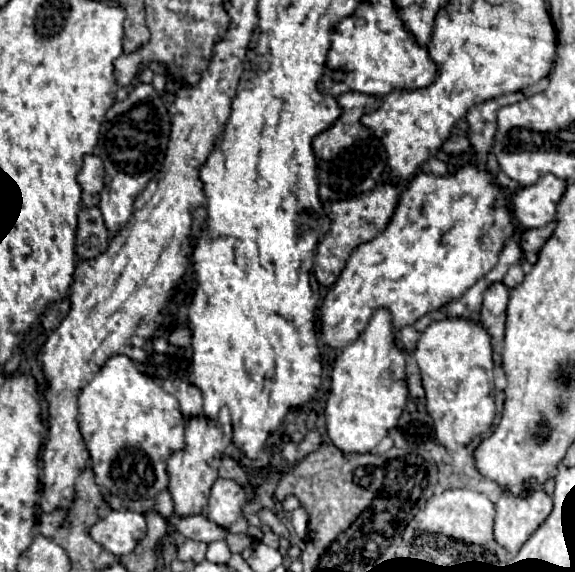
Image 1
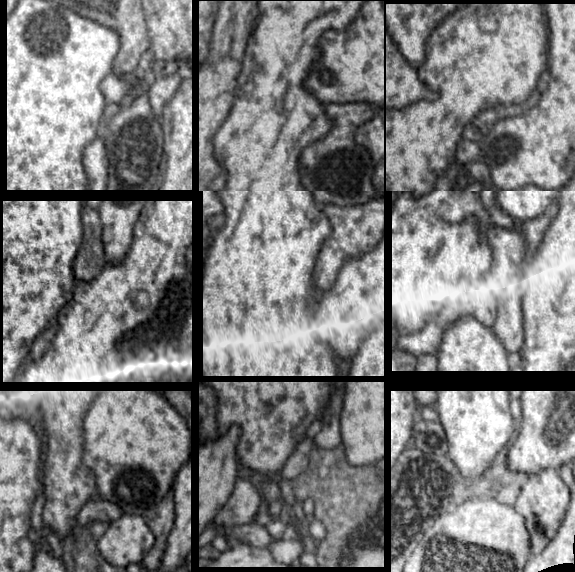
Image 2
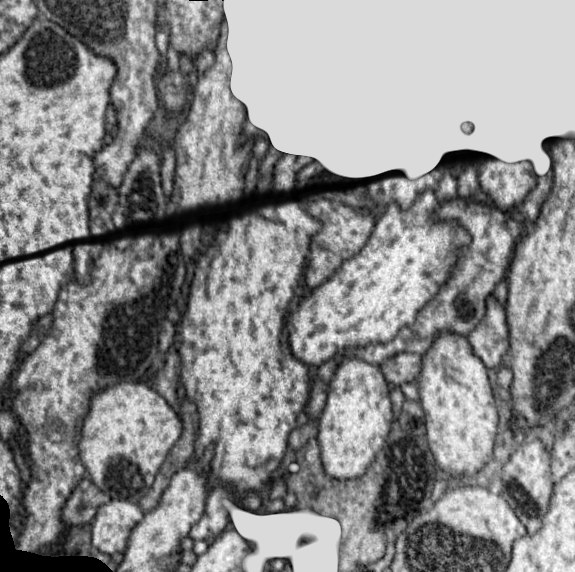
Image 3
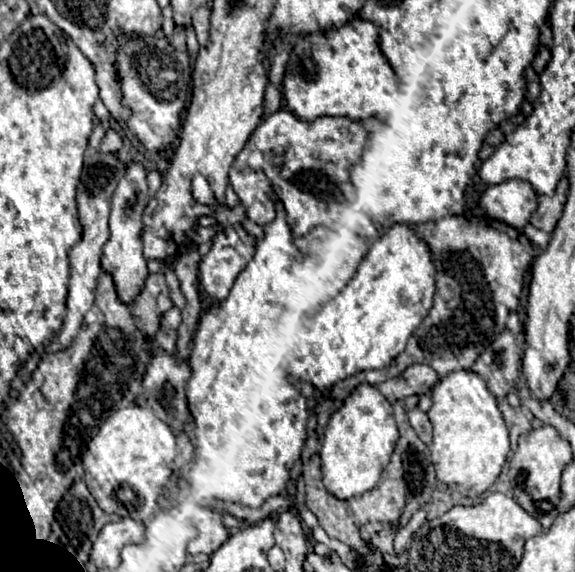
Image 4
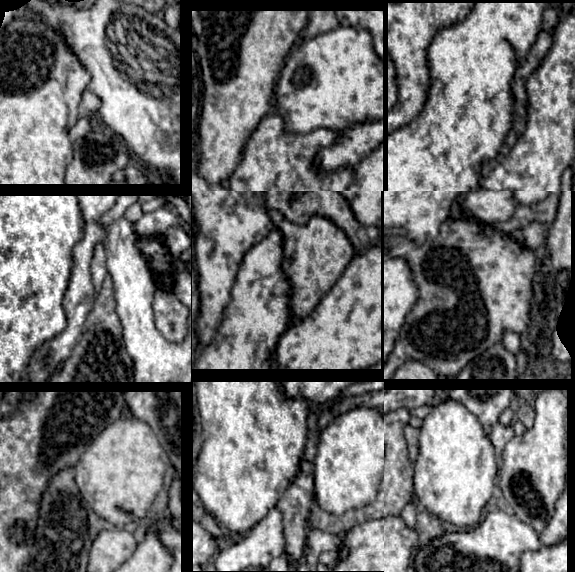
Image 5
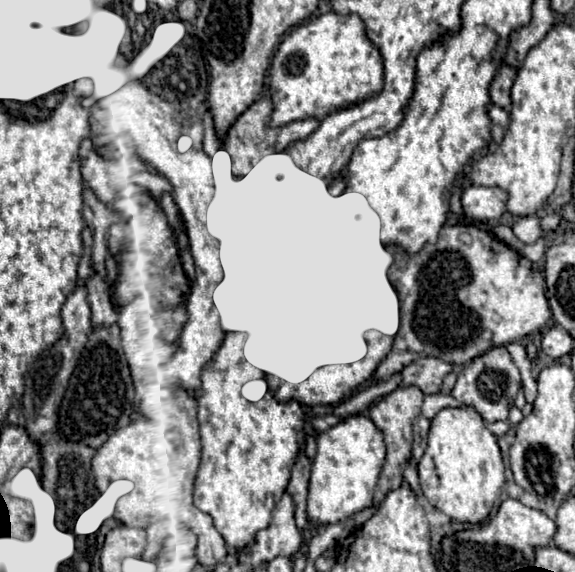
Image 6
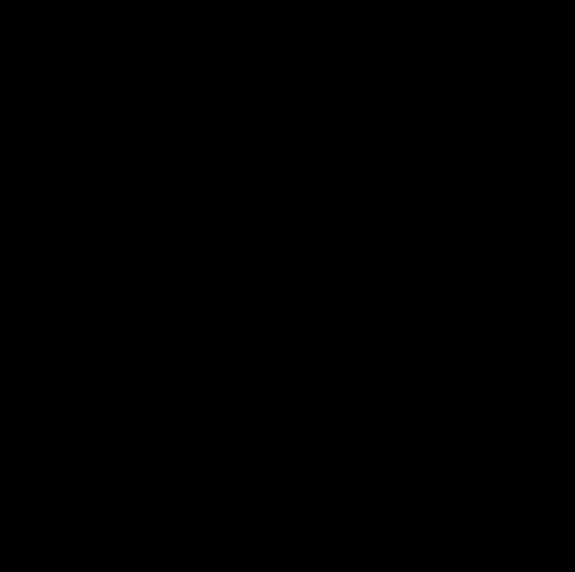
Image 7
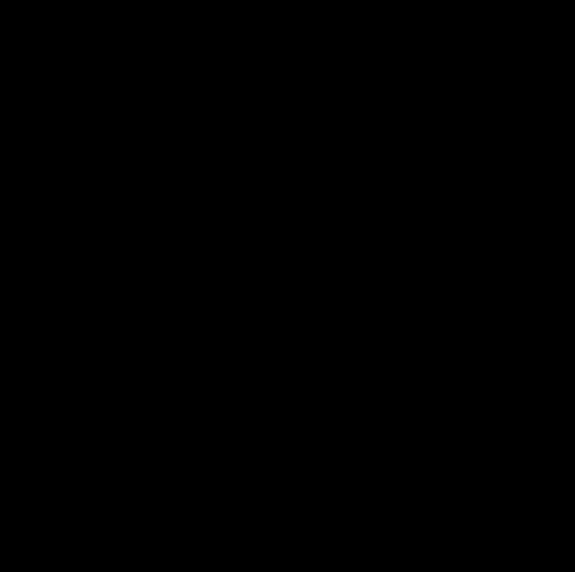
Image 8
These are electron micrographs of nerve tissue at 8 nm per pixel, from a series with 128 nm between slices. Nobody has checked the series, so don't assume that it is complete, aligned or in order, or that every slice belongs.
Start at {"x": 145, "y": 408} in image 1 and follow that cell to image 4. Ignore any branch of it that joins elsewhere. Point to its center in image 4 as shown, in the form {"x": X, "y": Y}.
{"x": 128, "y": 464}

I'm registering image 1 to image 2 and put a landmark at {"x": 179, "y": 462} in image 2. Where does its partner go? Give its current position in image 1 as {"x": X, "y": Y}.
{"x": 172, "y": 455}

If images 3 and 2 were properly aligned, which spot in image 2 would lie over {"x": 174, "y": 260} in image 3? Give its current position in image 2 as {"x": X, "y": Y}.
{"x": 176, "y": 295}

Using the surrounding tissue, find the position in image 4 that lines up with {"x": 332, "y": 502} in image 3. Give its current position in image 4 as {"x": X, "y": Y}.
{"x": 337, "y": 504}

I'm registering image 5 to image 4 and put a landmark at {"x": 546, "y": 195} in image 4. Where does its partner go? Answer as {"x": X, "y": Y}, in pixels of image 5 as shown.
{"x": 538, "y": 197}

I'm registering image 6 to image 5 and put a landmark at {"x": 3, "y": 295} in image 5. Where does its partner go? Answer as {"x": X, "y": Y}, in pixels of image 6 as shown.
{"x": 6, "y": 296}

